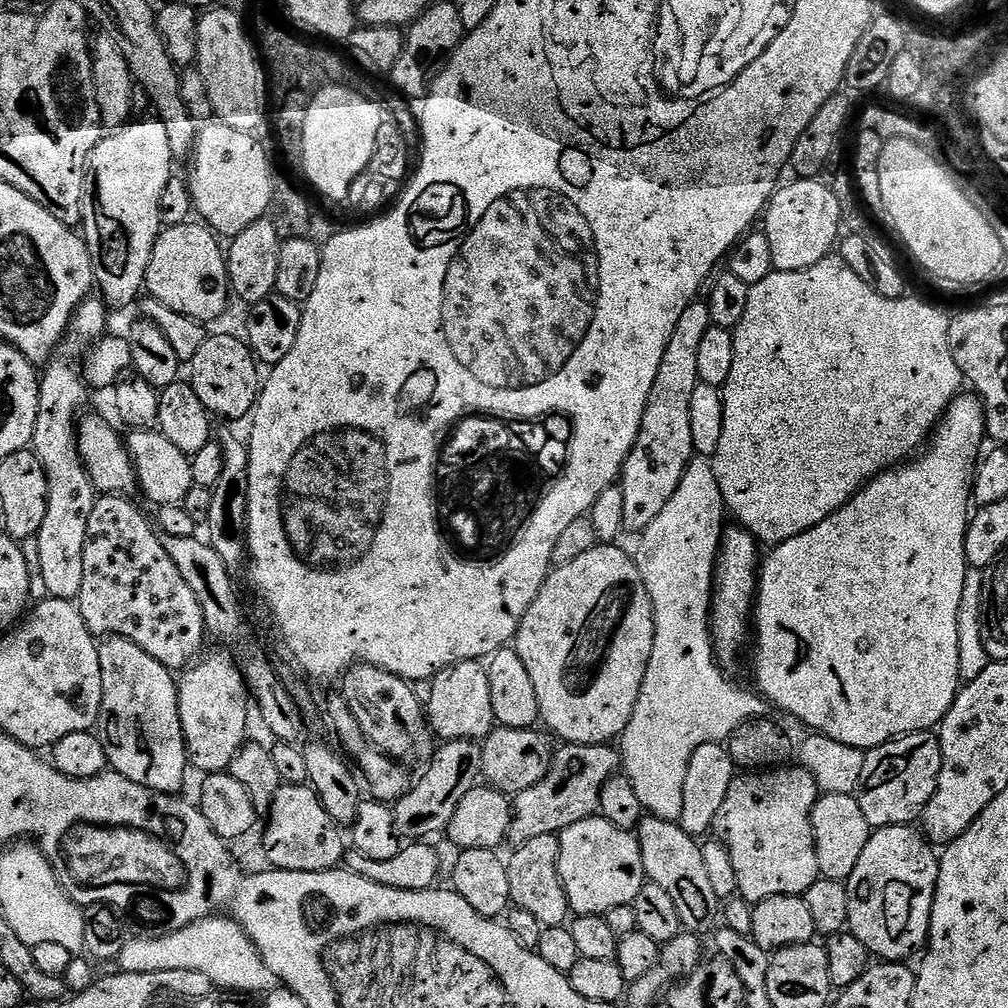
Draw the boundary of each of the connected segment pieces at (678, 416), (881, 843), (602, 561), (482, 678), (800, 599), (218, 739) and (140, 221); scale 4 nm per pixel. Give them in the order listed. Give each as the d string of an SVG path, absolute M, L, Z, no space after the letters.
M693 302L686 306L682 318L678 318L678 326L674 326L666 354L662 354L662 366L658 366L658 378L654 378L654 390L650 390L638 438L626 458L618 481L618 487L622 490L625 533L642 533L650 522L654 522L654 518L658 518L666 502L670 502L674 490L678 490L678 482L682 482L682 474L686 474L686 466L692 460L694 438L690 435L690 398L694 398L694 390L700 383L698 345L706 330L713 326L707 303Z
M899 824L893 828L877 828L872 833L870 842L866 842L866 850L862 850L862 858L858 858L858 866L854 866L854 874L850 874L850 878L846 881L848 885L848 893L850 894L850 914L848 915L847 931L854 934L854 938L858 938L858 942L862 942L862 946L866 946L866 950L873 957L879 958L884 962L904 962L909 958L915 948L923 949L928 939L928 927L930 926L930 918L932 917L932 907L934 906L934 894L936 893L936 883L938 882L938 870L940 862L938 852L935 847L919 831L915 832L915 827Z
M600 544L574 558L574 562L566 562L566 566L553 567L544 579L542 590L538 590L538 598L526 610L514 641L518 658L522 658L534 681L543 727L553 737L561 736L561 741L569 744L608 744L620 738L634 714L654 636L650 594L646 594L635 559L629 553L627 556L620 546Z
M463 660L457 664L446 666L430 681L432 689L426 696L426 715L429 725L441 741L449 740L475 740L482 742L497 727L496 715L494 714L494 702L490 702L490 678L488 669L479 660Z
M961 394L952 401L951 406L944 412L944 419L936 426L935 432L932 433L926 447L915 458L909 459L907 462L901 463L899 466L893 466L878 476L872 477L854 498L850 498L850 502L846 502L846 506L839 508L834 514L830 514L830 518L826 518L826 522L818 522L818 526L814 526L810 530L806 530L806 534L798 534L798 538L790 538L786 542L775 545L771 549L772 552L763 557L758 573L758 583L756 585L756 603L754 605L754 644L756 640L756 657L753 658L752 664L756 667L756 684L758 692L765 700L768 700L777 709L789 712L796 720L801 720L813 733L829 736L834 738L834 742L846 742L846 746L854 746L871 750L882 746L886 742L895 740L898 736L909 736L912 732L927 732L935 729L944 720L944 715L950 710L950 706L954 702L957 692L962 687L960 679L960 671L958 670L958 606L962 606L962 586L966 586L966 574L970 571L970 565L966 558L966 530L968 529L968 521L970 519L970 501L972 500L972 478L976 474L976 465L981 459L982 451L980 447L986 441L986 429L984 427L984 404L980 401L979 396L975 394Z
M219 651L197 659L178 680L184 741L191 767L195 771L197 768L200 774L227 770L238 750L245 744L247 736L244 735L248 732L250 693L244 684L244 675L240 673L239 667L234 666L227 651Z
M136 118L121 128L109 131L94 146L84 172L84 211L82 235L90 250L92 275L99 295L109 309L135 305L145 291L146 270L150 266L150 254L154 254L154 242L159 238L162 225L158 218L158 202L162 190L174 174L174 161L170 154L170 138L166 138L166 126L158 118Z

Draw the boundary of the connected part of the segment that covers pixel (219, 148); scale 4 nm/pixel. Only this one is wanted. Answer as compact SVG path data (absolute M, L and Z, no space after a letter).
M208 122L196 134L196 149L191 154L192 176L187 177L195 215L220 238L242 234L246 226L265 219L272 206L272 177L274 169L268 161L268 152L253 133L234 130L219 122Z

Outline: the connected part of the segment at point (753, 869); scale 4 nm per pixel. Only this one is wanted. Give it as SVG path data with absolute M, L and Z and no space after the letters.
M790 767L752 770L737 775L730 790L726 790L726 799L718 810L714 825L715 839L720 840L726 850L730 850L730 862L734 862L734 874L738 878L738 893L753 906L775 896L803 896L816 880L821 879L812 829L812 811L821 790L806 769Z

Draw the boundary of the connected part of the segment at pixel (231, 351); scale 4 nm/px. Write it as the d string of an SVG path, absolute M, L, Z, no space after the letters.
M205 335L198 354L194 354L194 358L190 361L190 368L192 368L192 377L190 377L192 389L194 394L198 394L198 399L202 402L202 406L206 406L208 413L216 418L221 416L224 420L240 420L243 416L244 419L251 417L256 402L260 398L262 368L256 357L252 355L252 349L241 337L239 340L236 336Z

